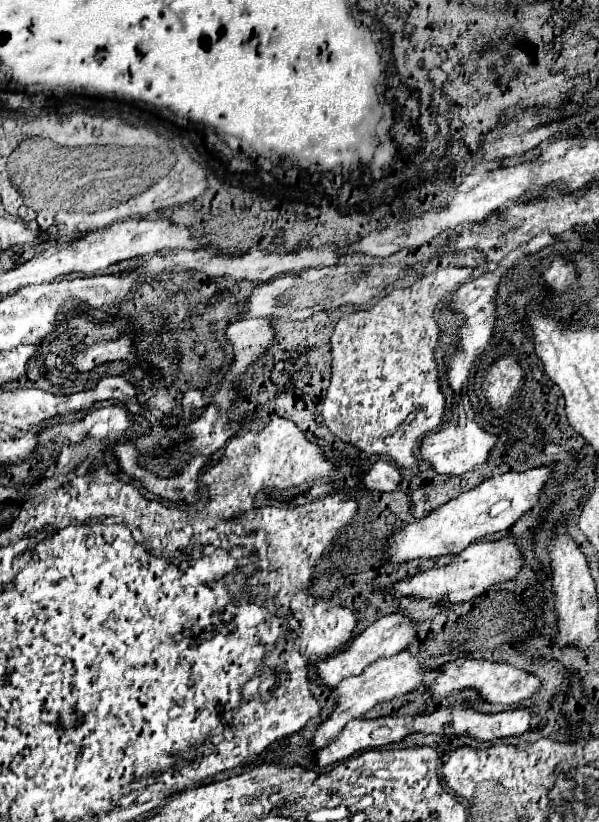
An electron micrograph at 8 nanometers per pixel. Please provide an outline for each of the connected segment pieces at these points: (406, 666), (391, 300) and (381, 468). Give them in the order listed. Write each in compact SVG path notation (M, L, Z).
M408 650L404 652L398 652L390 658L380 658L376 660L372 666L368 666L362 674L358 676L348 676L344 678L338 686L332 688L332 698L336 702L334 710L330 712L330 716L318 726L314 738L312 738L312 750L320 750L322 746L328 744L328 740L336 738L340 734L340 730L346 726L346 722L354 720L354 718L360 718L364 712L368 712L370 708L374 708L376 704L384 702L384 700L392 700L396 696L402 696L402 694L408 694L412 692L414 688L430 682L432 678L436 678L440 672L438 670L428 670L428 672L420 672L420 664L416 660L414 654L410 654Z
M442 268L422 276L416 284L392 290L382 300L346 312L332 332L332 382L324 398L324 422L340 440L366 454L378 454L402 468L416 468L414 448L424 432L440 428L444 396L434 362L434 346L440 338L436 314L440 302L476 270Z
M380 460L362 480L362 490L378 490L378 492L396 492L402 476L398 474L398 466L392 462Z

